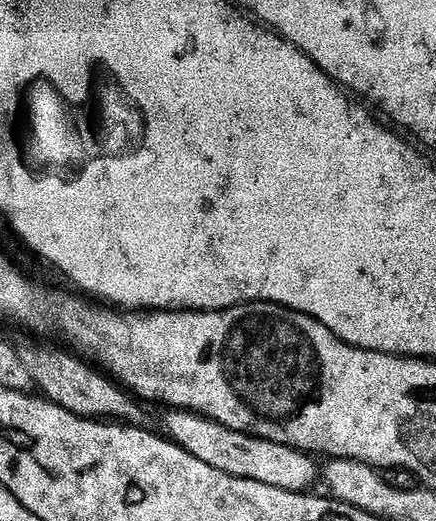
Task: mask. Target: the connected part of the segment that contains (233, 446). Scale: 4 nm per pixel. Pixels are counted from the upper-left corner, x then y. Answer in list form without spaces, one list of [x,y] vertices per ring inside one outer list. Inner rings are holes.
[[[167,409],[162,412],[162,434],[184,447],[197,461],[205,461],[205,465],[213,465],[213,469],[221,469],[221,473],[232,475],[238,479],[257,481],[261,485],[273,485],[286,491],[310,492],[317,483],[317,467],[311,464],[312,456],[306,451],[298,451],[296,447],[286,447],[268,439],[259,439],[241,431],[231,431],[213,419],[205,419],[194,411]]]

